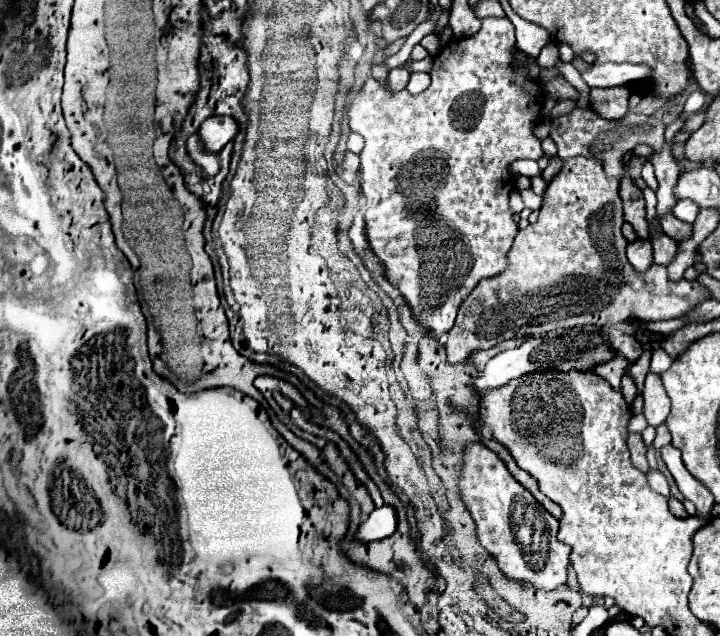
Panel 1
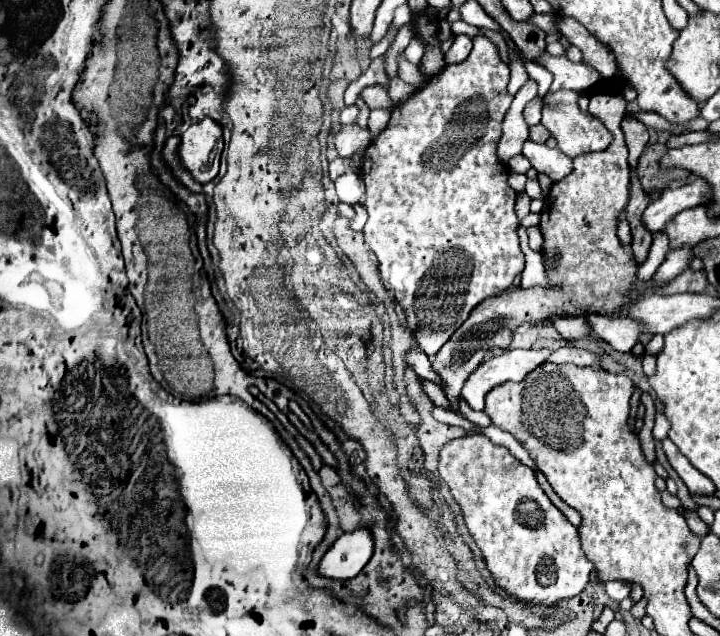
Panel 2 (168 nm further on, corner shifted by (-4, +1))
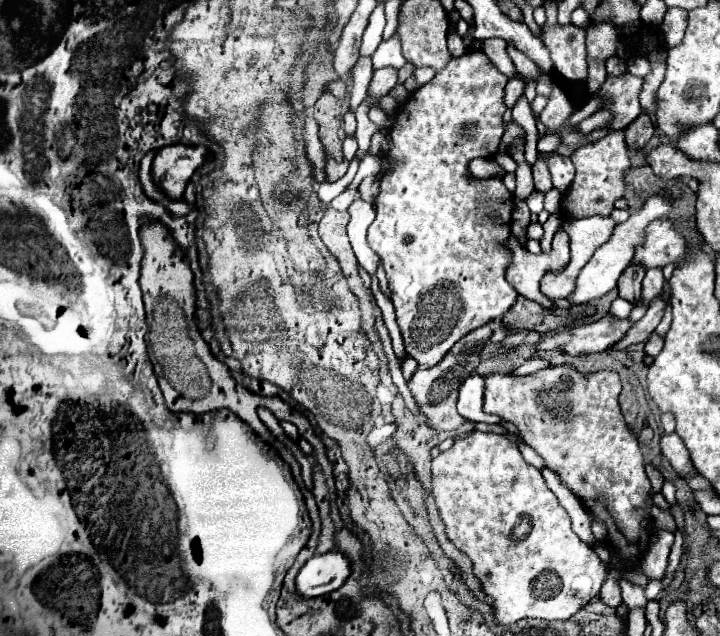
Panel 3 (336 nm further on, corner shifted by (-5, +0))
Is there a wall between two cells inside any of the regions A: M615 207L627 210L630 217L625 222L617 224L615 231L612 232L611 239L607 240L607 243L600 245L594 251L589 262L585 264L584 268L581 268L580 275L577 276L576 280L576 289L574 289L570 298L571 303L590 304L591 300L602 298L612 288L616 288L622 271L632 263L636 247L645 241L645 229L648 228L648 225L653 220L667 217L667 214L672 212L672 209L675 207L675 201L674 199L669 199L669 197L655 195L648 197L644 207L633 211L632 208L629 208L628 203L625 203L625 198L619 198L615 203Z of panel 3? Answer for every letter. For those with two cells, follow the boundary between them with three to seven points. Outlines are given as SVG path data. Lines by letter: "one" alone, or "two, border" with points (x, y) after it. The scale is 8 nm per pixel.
A: one

